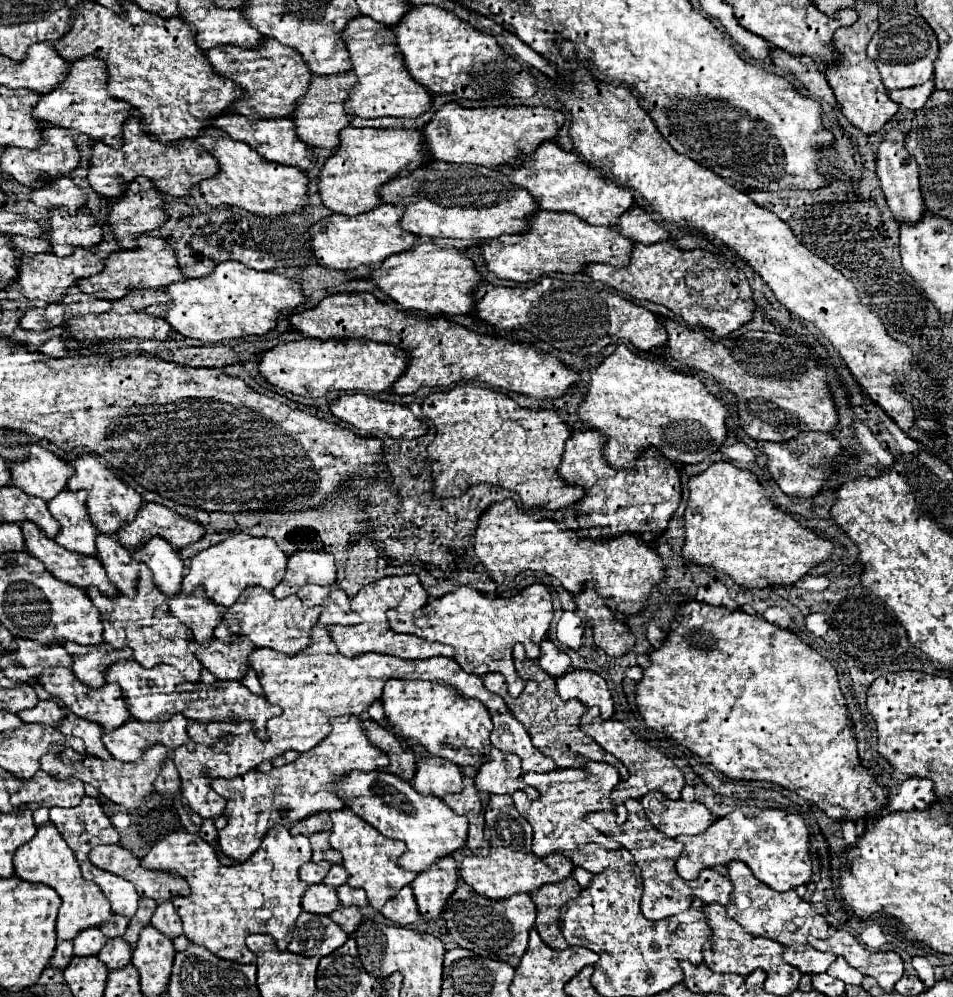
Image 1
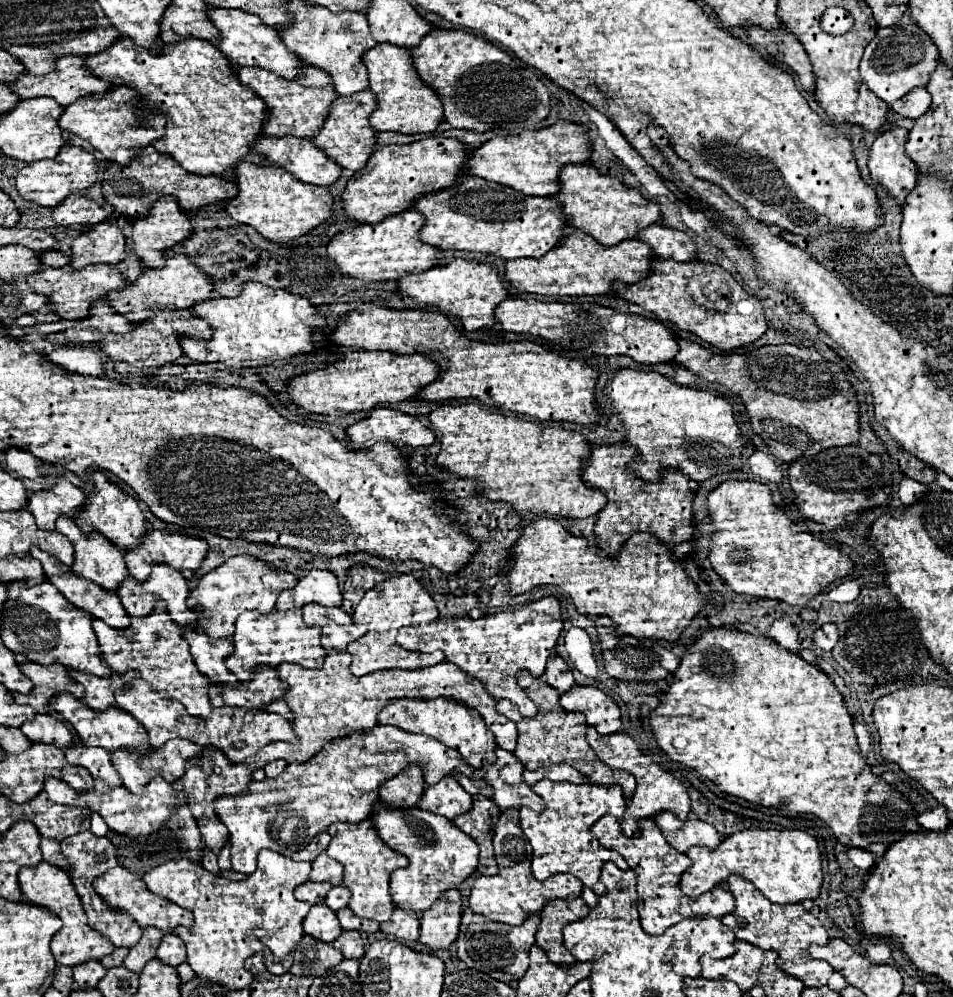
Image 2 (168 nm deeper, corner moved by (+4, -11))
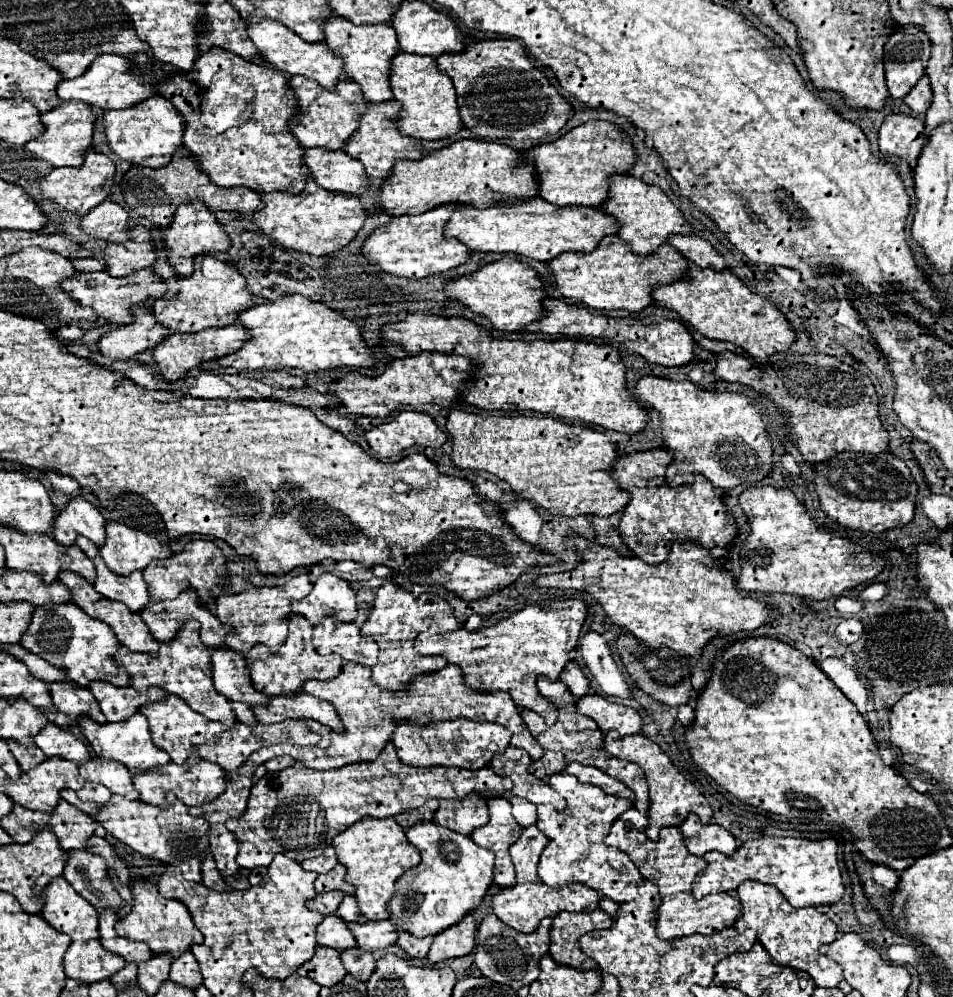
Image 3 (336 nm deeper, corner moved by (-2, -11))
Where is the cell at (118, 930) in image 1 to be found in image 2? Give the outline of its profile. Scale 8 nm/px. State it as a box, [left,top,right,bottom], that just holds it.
[100,949,128,969]

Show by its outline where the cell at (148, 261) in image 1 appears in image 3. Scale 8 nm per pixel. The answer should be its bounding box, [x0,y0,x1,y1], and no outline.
[152,255,254,333]

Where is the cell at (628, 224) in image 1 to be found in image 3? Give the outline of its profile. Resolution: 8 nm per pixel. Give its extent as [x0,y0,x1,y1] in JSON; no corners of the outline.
[668,235,726,271]

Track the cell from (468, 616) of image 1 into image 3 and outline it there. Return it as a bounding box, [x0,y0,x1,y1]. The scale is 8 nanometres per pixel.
[414,601,586,725]

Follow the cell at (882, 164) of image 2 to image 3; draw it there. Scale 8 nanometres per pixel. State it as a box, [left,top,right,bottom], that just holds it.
[880,115,926,169]

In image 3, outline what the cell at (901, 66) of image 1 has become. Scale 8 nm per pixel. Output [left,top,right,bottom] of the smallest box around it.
[884,25,932,99]

